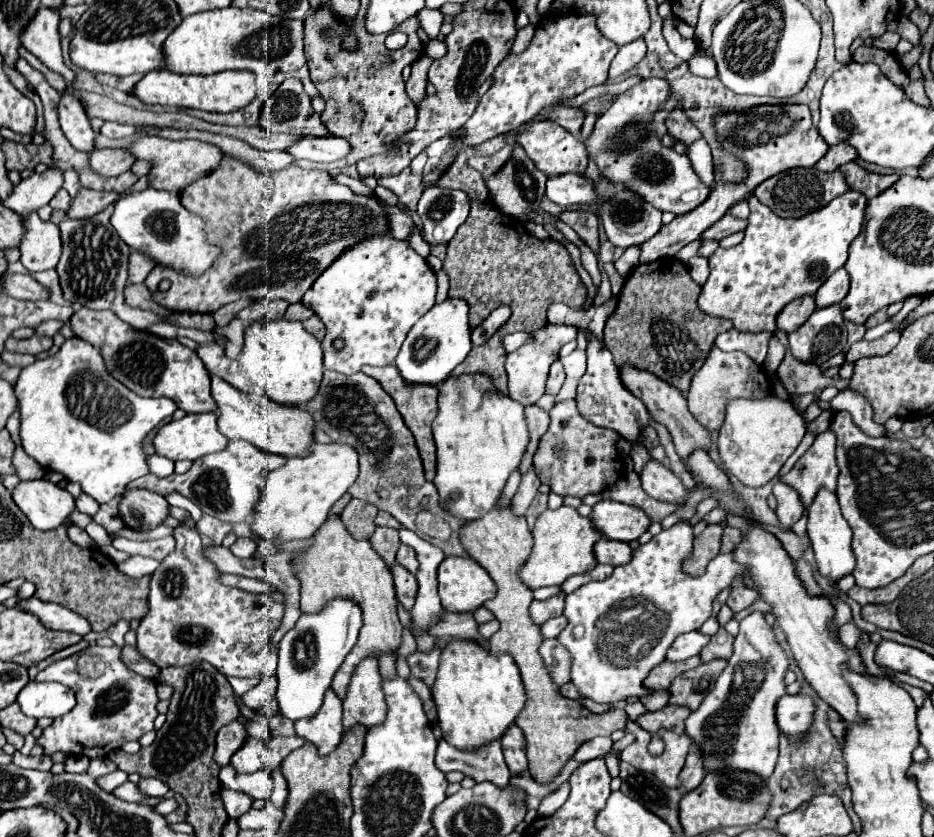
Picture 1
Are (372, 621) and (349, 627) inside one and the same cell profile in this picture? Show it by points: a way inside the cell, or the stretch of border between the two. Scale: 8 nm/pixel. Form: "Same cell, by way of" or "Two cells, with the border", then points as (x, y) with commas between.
Two cells, with the border (348, 599), (353, 599), (354, 603), (359, 604), (363, 615), (363, 625), (356, 644), (348, 655)

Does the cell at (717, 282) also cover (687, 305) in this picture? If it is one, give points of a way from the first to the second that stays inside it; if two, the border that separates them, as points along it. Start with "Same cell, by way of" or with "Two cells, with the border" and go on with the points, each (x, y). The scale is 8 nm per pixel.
Two cells, with the border (702, 285), (701, 293), (698, 297), (699, 308), (709, 314), (709, 316), (730, 320), (732, 322), (732, 329)

